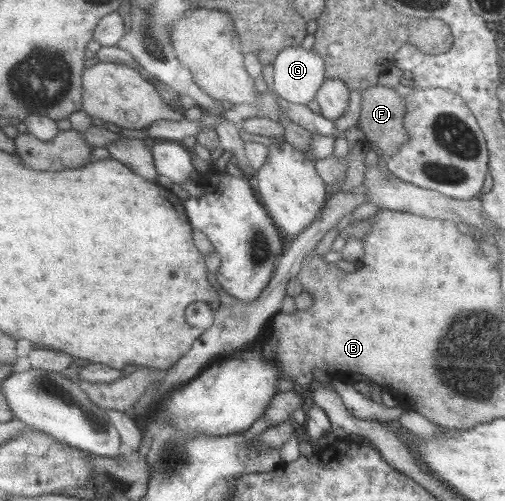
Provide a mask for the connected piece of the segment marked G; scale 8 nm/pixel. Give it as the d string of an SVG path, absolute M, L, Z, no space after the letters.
M283 47L271 64L273 93L288 103L306 106L325 81L322 59L312 48Z

